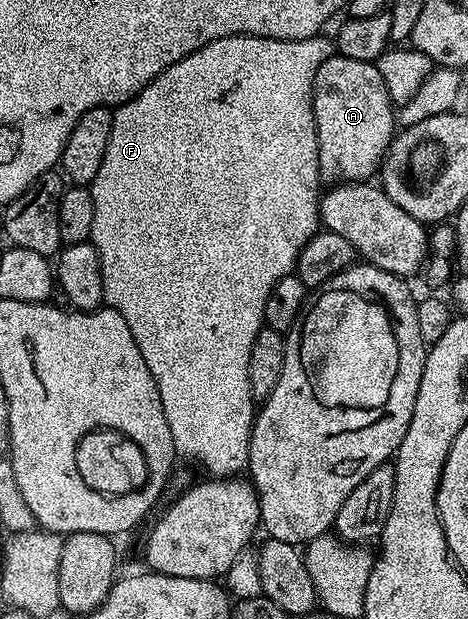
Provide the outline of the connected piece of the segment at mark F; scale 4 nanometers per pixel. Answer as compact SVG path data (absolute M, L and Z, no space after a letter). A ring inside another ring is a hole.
M319 33L312 36L311 39L288 41L287 39L265 39L259 35L233 35L232 37L212 41L200 49L196 49L188 57L176 61L176 65L164 69L164 73L157 75L136 97L132 97L126 103L119 103L117 107L113 108L114 120L112 121L112 133L108 137L108 149L104 149L104 161L100 161L100 169L96 169L96 177L93 183L89 184L92 193L92 205L96 209L96 217L92 217L92 233L89 242L93 243L94 248L97 249L102 262L102 280L104 281L102 298L105 306L118 311L120 317L124 317L124 321L128 321L128 329L132 329L132 337L160 389L160 405L164 405L164 417L168 417L168 429L172 429L175 452L179 456L187 455L188 458L195 459L196 462L203 463L206 467L211 467L214 473L242 473L247 470L250 462L250 429L254 425L256 414L256 400L250 391L250 382L248 381L248 353L252 353L252 341L256 341L256 337L261 333L266 322L266 302L276 285L276 281L280 281L280 277L291 274L297 268L298 254L302 252L302 246L315 235L320 227L318 218L320 172L318 169L318 134L316 133L316 121L314 120L314 78L320 69L320 65L324 65L324 61L335 54L336 51L335 40L333 38L325 39L324 36L325 34ZM182 235L199 235L202 238L198 247L200 250L206 251L207 261L214 266L214 279L178 279L186 271L185 265L178 260L182 255Z

